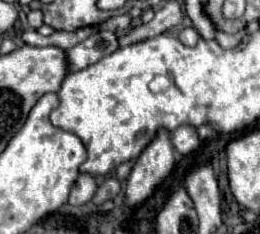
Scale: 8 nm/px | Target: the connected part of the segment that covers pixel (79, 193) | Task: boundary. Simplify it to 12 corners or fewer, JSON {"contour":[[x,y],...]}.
{"contour":[[87,173],[75,181],[69,205],[89,203],[97,191],[95,179]]}

